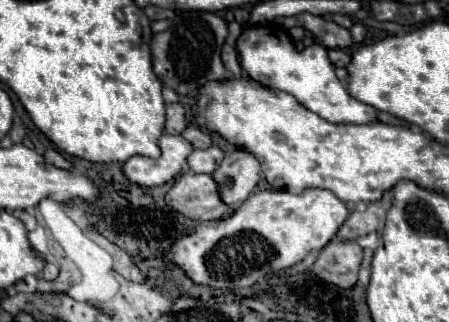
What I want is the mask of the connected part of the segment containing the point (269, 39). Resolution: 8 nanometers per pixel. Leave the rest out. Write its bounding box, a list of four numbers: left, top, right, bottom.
[237,25,377,123]

